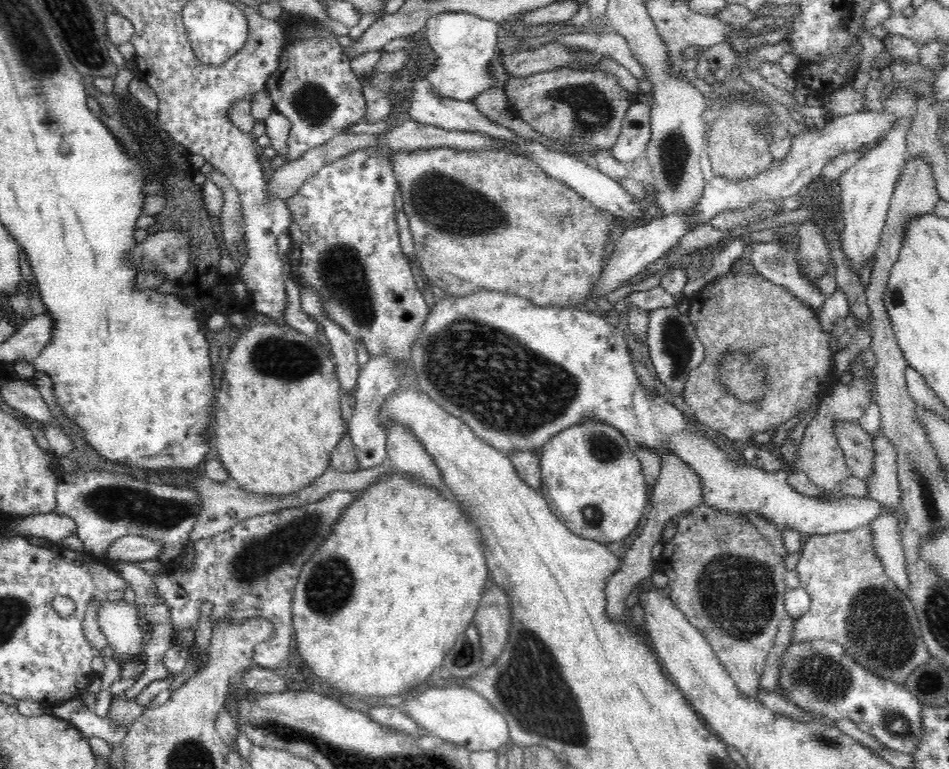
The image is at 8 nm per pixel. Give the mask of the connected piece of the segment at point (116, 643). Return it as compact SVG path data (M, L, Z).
M107 597L101 599L101 611L98 614L100 629L113 648L113 655L120 655L118 667L127 671L126 662L138 659L142 652L143 633L140 629L139 613L136 604L128 605L124 599L119 603L110 603Z

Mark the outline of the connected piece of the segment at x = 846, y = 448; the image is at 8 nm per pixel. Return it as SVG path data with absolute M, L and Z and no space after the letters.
M839 421L834 427L838 443L848 463L848 474L861 481L868 481L872 476L872 464L876 458L873 439L860 427L859 422Z

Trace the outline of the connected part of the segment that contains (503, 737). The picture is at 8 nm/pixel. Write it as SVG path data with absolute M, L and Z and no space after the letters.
M464 686L437 687L416 691L405 705L398 706L410 715L418 727L425 728L427 735L440 737L471 752L478 750L503 751L510 743L508 721L480 693Z

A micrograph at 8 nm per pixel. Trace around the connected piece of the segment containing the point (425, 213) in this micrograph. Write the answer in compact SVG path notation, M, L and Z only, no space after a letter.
M442 147L394 151L387 159L401 190L404 212L409 218L415 246L412 251L429 286L437 286L456 298L486 288L490 292L527 298L540 308L570 308L582 303L591 285L598 280L606 245L616 228L616 215L592 205L578 191L550 178L530 157L498 150L468 151Z

